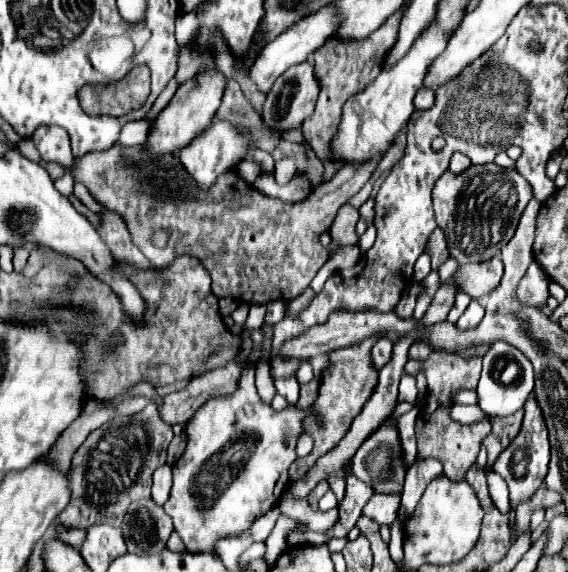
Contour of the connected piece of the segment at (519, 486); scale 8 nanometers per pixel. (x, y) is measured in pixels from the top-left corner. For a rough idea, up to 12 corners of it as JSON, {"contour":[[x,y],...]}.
{"contour":[[534,394],[520,434],[492,470],[510,488],[510,508],[546,478],[548,430]]}

